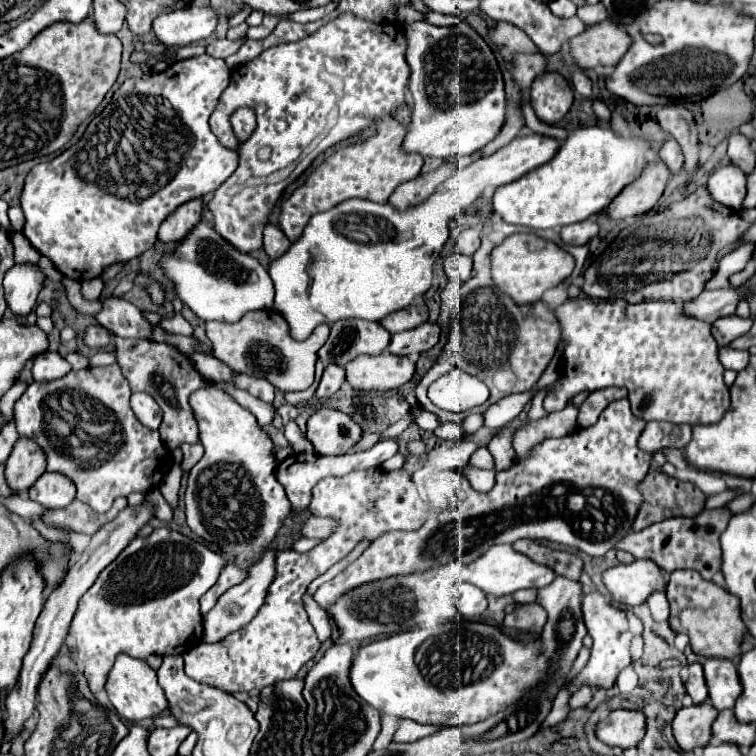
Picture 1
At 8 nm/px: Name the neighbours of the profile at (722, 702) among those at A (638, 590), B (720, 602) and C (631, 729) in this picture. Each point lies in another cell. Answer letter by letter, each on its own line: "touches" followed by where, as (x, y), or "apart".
A: apart
B: touches (721, 658)
C: apart

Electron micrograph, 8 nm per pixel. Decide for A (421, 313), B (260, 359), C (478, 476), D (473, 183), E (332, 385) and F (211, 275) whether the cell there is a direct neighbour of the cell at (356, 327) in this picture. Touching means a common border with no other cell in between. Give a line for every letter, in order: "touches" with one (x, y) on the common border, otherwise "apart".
A: touches (385, 328)
B: touches (324, 343)
C: apart
D: touches (356, 318)
E: touches (335, 363)
F: apart

